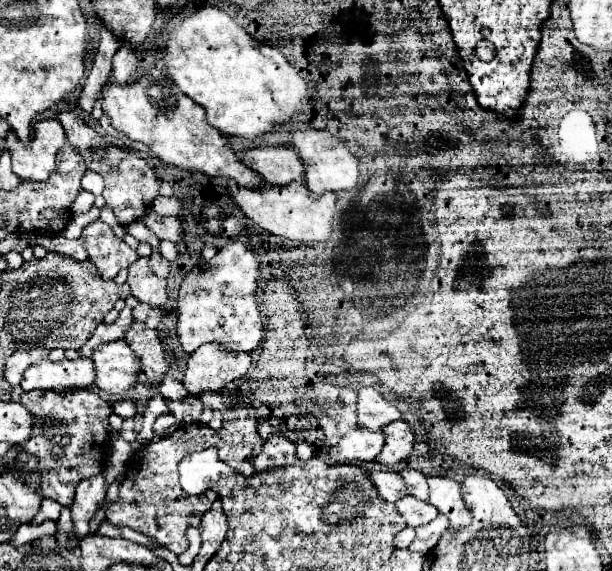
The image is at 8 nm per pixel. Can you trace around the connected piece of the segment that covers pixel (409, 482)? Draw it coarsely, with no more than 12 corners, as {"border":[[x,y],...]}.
{"border":[[412,468],[400,470],[408,494],[426,500],[426,476]]}

